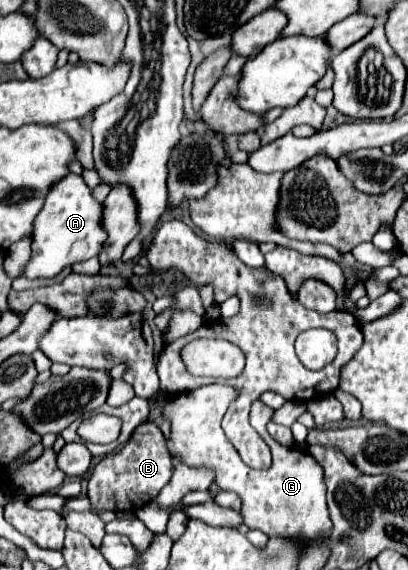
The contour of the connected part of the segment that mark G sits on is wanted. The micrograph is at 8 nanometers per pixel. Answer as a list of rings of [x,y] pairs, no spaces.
[[[210,384],[188,392],[166,394],[162,404],[162,416],[170,422],[170,438],[166,438],[166,446],[172,456],[176,456],[182,464],[192,468],[208,468],[214,472],[214,486],[220,490],[236,492],[242,500],[240,516],[248,528],[258,528],[266,536],[286,536],[292,538],[302,534],[310,540],[318,538],[326,530],[330,530],[332,522],[328,518],[326,508],[326,484],[322,478],[322,468],[314,460],[308,450],[302,448],[286,448],[272,440],[266,432],[266,424],[270,422],[272,408],[254,402],[250,412],[250,426],[262,436],[262,440],[272,450],[272,466],[268,470],[252,470],[248,468],[236,448],[226,438],[220,428],[222,416],[228,410],[228,404],[236,398],[236,390],[226,384]]]

